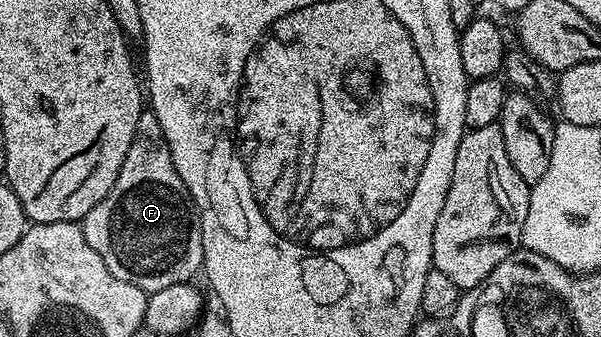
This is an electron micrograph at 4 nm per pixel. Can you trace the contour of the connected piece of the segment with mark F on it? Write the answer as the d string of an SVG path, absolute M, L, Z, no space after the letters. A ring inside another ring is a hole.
M145 109L141 117L137 117L135 140L133 145L129 145L129 153L125 153L125 161L121 165L121 173L117 173L117 181L113 181L113 189L109 189L104 199L89 209L81 226L85 241L89 241L93 253L97 253L97 257L109 265L109 273L129 285L137 285L143 291L150 293L174 283L190 283L196 278L195 274L200 274L203 246L199 210L191 200L189 189L185 189L185 181L181 181L177 173L177 165L173 165L157 113Z

